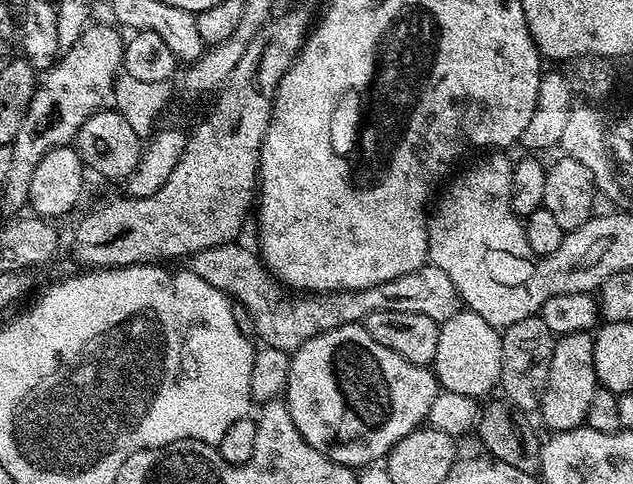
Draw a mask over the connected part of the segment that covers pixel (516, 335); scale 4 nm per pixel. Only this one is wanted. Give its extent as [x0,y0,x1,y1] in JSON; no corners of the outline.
[500,315,557,414]

